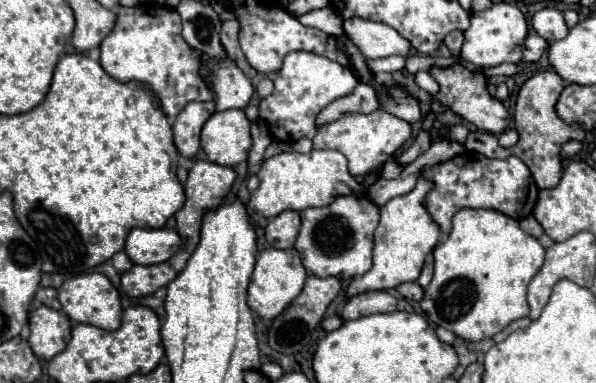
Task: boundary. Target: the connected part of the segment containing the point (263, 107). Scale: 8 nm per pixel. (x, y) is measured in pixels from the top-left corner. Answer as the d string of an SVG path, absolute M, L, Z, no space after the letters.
M292 51L286 55L282 69L274 77L274 91L270 97L262 99L258 109L260 117L268 123L270 133L274 139L284 143L294 143L302 137L312 139L316 131L310 131L314 127L314 119L322 107L332 103L338 97L348 95L358 85L358 79L348 67L342 67L336 61L330 61L316 53L306 51Z

